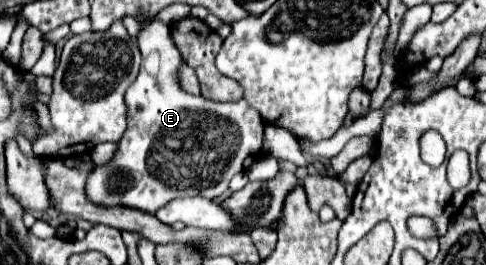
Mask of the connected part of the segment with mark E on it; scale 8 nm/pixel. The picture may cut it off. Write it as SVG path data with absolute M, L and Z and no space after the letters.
M148 19L142 23L142 31L138 35L138 45L140 45L140 51L142 51L142 65L140 65L140 73L136 77L136 81L128 87L126 91L126 121L128 121L128 127L116 147L116 153L114 157L104 163L104 165L96 165L90 173L88 173L88 181L86 181L86 197L100 205L100 207L112 207L112 205L122 205L122 207L134 207L134 209L140 209L140 211L146 211L146 213L156 213L160 209L160 203L162 201L172 201L176 197L190 197L190 195L202 195L206 199L218 199L220 195L224 195L228 191L228 183L230 179L236 175L236 173L242 173L250 167L250 163L256 159L256 155L260 153L260 145L262 145L262 119L252 119L254 111L246 107L244 101L236 101L232 103L232 113L238 115L238 117L250 117L250 119L230 119L230 103L212 103L208 99L204 99L202 95L190 95L186 91L180 89L178 85L178 67L184 63L182 61L182 55L180 51L176 49L172 37L170 37L170 27L156 21L156 19Z

